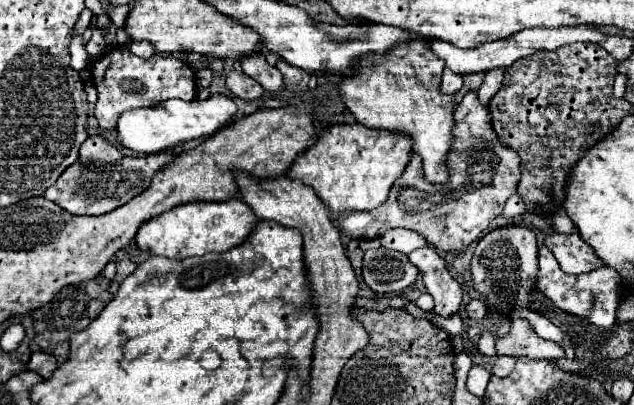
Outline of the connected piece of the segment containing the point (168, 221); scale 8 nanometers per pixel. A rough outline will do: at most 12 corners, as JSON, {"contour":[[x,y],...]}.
{"contour":[[241,200],[191,202],[139,228],[149,254],[185,260],[241,246]]}

